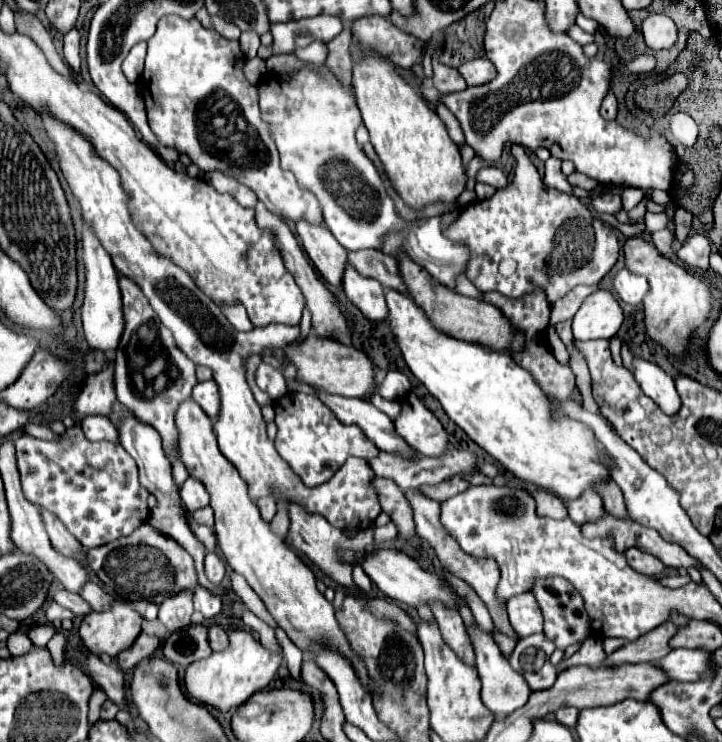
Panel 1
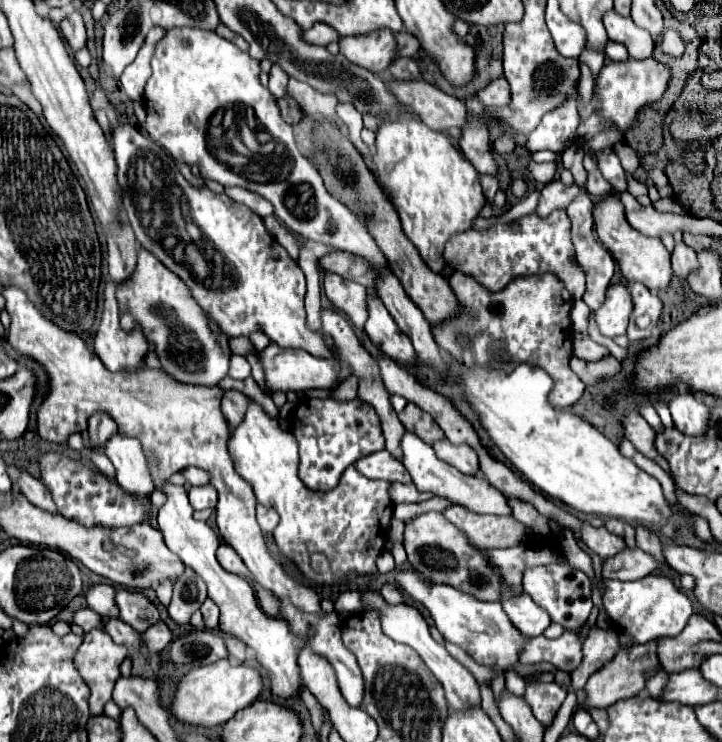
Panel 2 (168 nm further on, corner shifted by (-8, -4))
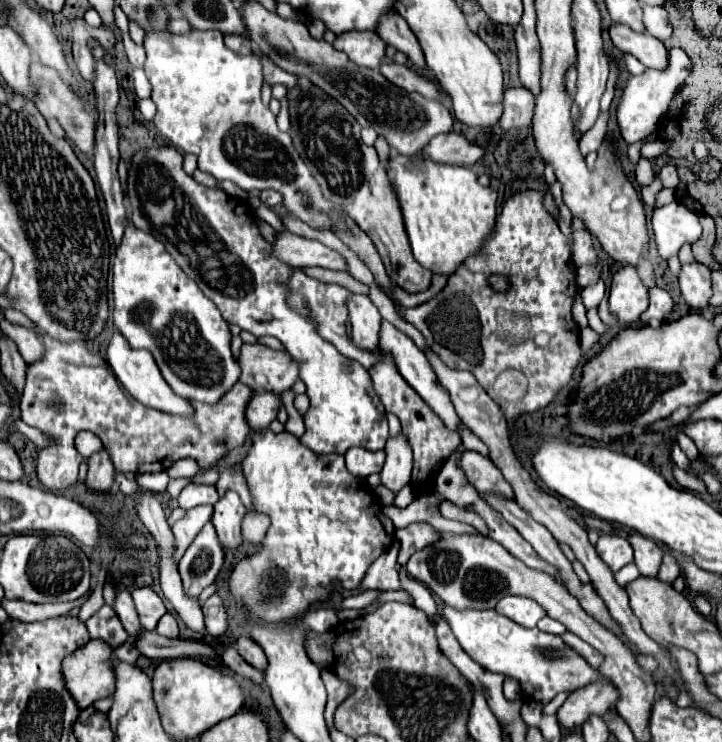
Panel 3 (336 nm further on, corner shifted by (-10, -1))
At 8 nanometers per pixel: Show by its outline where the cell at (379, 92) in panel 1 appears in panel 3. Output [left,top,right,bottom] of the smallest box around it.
[390,156,496,276]

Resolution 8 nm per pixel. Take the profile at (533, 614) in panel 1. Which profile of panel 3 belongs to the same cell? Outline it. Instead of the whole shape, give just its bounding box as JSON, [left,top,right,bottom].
[494,596,546,628]

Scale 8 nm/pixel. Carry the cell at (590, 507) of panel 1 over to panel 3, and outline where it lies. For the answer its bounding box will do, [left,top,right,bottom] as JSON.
[630,534,664,578]

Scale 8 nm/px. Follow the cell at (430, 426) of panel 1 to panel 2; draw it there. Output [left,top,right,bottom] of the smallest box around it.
[432,439,478,475]

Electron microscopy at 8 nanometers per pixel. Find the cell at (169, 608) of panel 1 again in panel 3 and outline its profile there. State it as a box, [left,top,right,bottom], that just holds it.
[180,522,224,596]

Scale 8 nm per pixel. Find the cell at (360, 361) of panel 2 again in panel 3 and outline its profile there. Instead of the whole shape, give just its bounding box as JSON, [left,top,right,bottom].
[380,434,412,492]

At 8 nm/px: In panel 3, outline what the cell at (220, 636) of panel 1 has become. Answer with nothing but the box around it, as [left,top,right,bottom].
[236,636,268,672]

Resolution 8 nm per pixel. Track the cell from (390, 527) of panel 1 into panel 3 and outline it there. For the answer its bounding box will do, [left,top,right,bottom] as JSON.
[399,567,437,616]

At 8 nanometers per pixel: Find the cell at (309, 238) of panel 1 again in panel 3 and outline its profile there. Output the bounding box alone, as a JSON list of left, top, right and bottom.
[348,294,382,352]

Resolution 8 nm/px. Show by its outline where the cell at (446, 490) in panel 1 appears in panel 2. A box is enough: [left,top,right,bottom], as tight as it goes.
[390,483,434,503]

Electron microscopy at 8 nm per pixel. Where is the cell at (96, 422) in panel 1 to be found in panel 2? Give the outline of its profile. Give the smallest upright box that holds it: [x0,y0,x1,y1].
[104,433,154,497]

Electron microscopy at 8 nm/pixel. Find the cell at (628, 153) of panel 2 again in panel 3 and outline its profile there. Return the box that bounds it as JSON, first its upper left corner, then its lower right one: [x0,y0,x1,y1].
[642,142,668,158]

